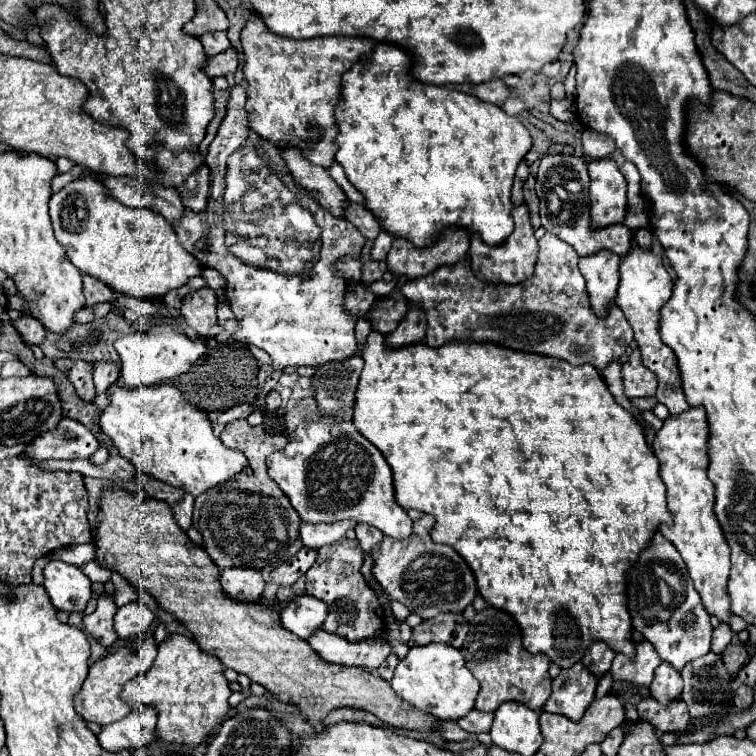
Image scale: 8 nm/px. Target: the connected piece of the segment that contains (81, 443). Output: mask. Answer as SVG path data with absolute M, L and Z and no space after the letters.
M61 418L57 428L31 440L23 454L31 460L75 460L89 458L97 446L99 442L87 426L73 418Z

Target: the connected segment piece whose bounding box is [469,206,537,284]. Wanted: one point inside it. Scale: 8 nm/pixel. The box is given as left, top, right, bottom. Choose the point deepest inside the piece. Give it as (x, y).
(511, 263)

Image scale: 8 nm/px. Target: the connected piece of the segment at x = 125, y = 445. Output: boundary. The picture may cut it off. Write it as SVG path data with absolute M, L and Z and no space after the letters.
M113 384L109 406L101 416L101 430L111 438L119 456L129 460L137 472L157 478L169 486L185 488L191 496L237 476L247 466L241 450L227 448L213 434L213 426L205 412L193 408L179 388L159 384L149 388L123 388Z

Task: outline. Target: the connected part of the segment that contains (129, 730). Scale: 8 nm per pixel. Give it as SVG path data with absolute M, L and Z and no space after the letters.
M151 708L135 710L127 718L121 718L97 734L97 742L107 752L119 750L135 750L155 740L155 724L157 712Z

